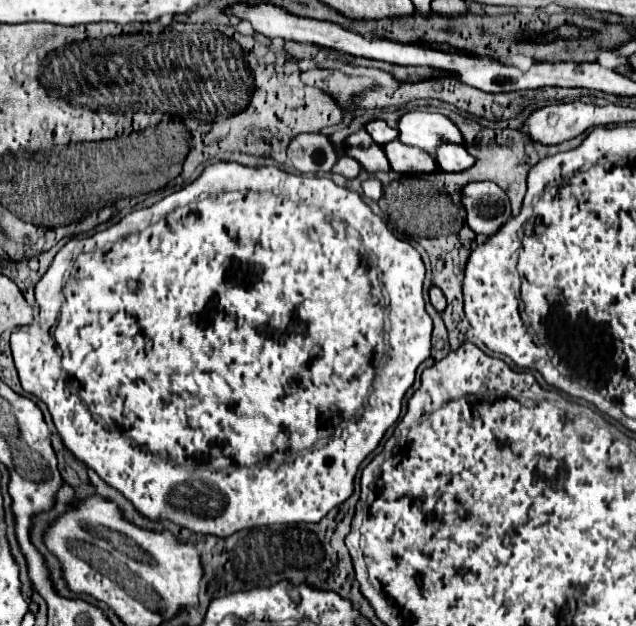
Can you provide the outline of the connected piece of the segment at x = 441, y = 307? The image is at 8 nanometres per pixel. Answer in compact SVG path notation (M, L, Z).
M438 288L430 290L430 302L432 302L432 306L436 308L438 314L442 314L446 310L446 298L444 298L444 294Z

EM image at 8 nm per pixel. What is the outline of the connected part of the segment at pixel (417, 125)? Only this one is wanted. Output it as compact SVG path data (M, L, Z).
M408 112L398 122L400 142L422 148L428 154L436 154L436 148L442 144L462 144L462 132L458 126L442 116L442 114L428 114L428 112Z

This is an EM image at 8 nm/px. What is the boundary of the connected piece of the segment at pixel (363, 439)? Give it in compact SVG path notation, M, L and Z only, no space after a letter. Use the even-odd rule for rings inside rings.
M238 162L216 164L218 170L206 166L202 174L180 192L170 194L150 207L132 211L124 216L116 226L112 226L112 236L106 234L100 238L102 232L98 232L82 242L78 238L72 238L67 242L35 286L35 299L40 304L40 322L12 332L10 348L14 364L24 392L34 394L48 406L64 446L80 462L94 470L108 486L122 492L144 518L152 522L168 520L192 532L214 536L230 536L244 528L268 524L320 522L334 506L340 506L344 500L352 496L358 466L372 450L376 450L384 432L398 420L404 394L414 384L416 368L430 356L432 318L424 310L422 294L424 262L408 242L398 240L386 228L384 220L376 216L356 192L336 186L328 178L296 176L274 166L266 166L250 168L252 174L254 170L258 174L256 178L252 178L252 182L248 182L248 186L244 186L244 182L236 182L232 178L232 168L236 176L236 166L246 168L244 172L248 172L248 166L242 166ZM384 289L390 294L388 306L390 330L384 328L386 318L386 298L382 294Z

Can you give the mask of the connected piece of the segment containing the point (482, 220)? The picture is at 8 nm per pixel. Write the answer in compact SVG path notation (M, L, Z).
M472 182L464 186L462 204L466 208L466 224L476 234L492 236L512 218L508 196L494 182Z

